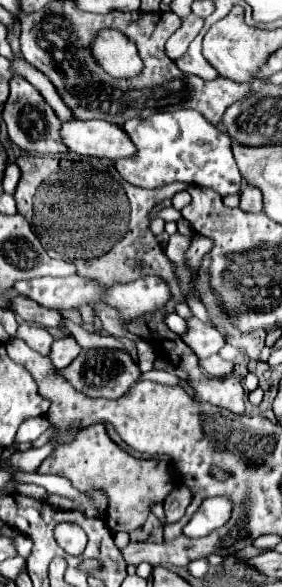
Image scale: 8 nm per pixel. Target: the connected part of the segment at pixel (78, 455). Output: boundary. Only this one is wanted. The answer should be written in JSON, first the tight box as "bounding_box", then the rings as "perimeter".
{"bounding_box":[38,426,174,534],"perimeter":[[[90,426],[90,430],[82,430],[82,434],[78,434],[78,438],[74,442],[70,442],[70,446],[58,446],[38,468],[40,474],[56,474],[56,476],[64,476],[72,482],[74,488],[82,490],[82,492],[90,492],[90,490],[102,490],[106,494],[108,500],[108,508],[106,508],[106,526],[112,534],[116,532],[132,532],[136,528],[140,528],[148,514],[150,508],[154,504],[162,504],[164,498],[168,496],[174,487],[174,483],[168,472],[166,472],[166,462],[162,460],[140,460],[140,458],[132,458],[130,454],[122,452],[106,434],[104,426]]]}

